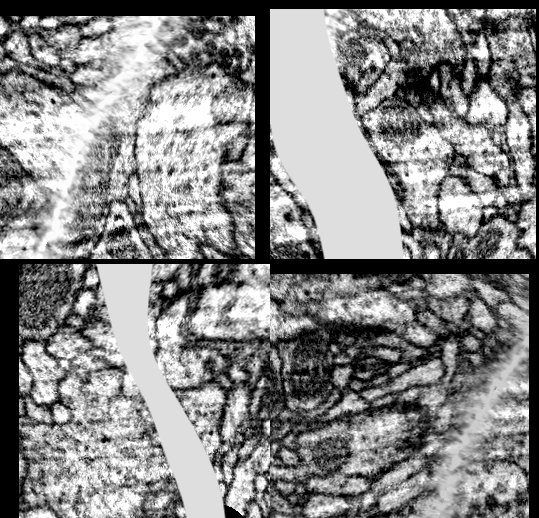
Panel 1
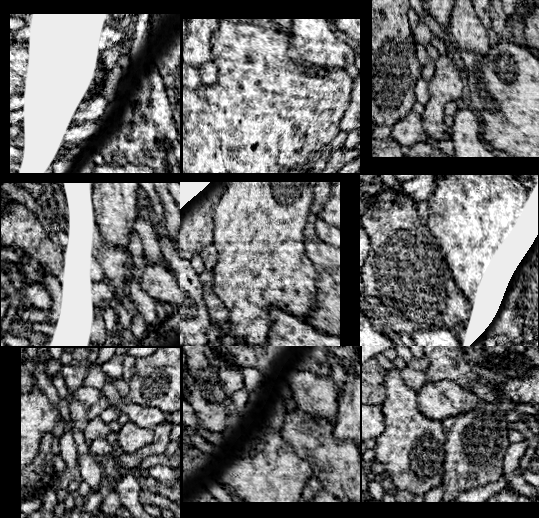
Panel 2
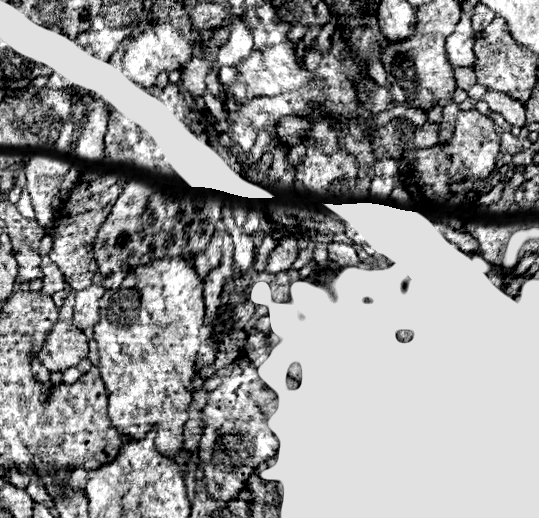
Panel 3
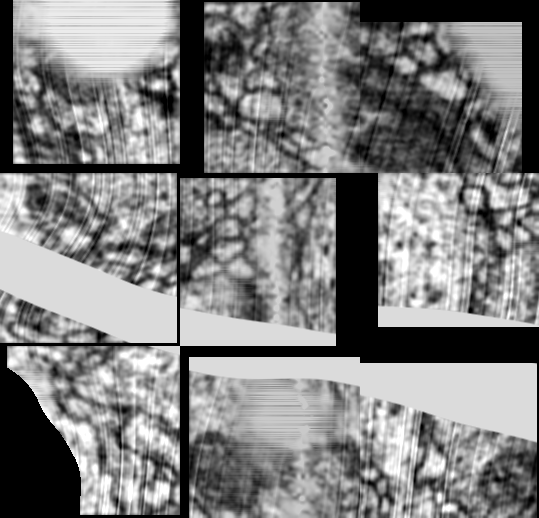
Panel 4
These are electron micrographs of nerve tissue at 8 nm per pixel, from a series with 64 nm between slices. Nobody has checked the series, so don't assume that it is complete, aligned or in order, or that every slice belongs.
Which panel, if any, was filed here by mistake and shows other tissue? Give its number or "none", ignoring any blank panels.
4

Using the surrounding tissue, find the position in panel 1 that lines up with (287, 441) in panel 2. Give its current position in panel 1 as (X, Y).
(434, 119)

